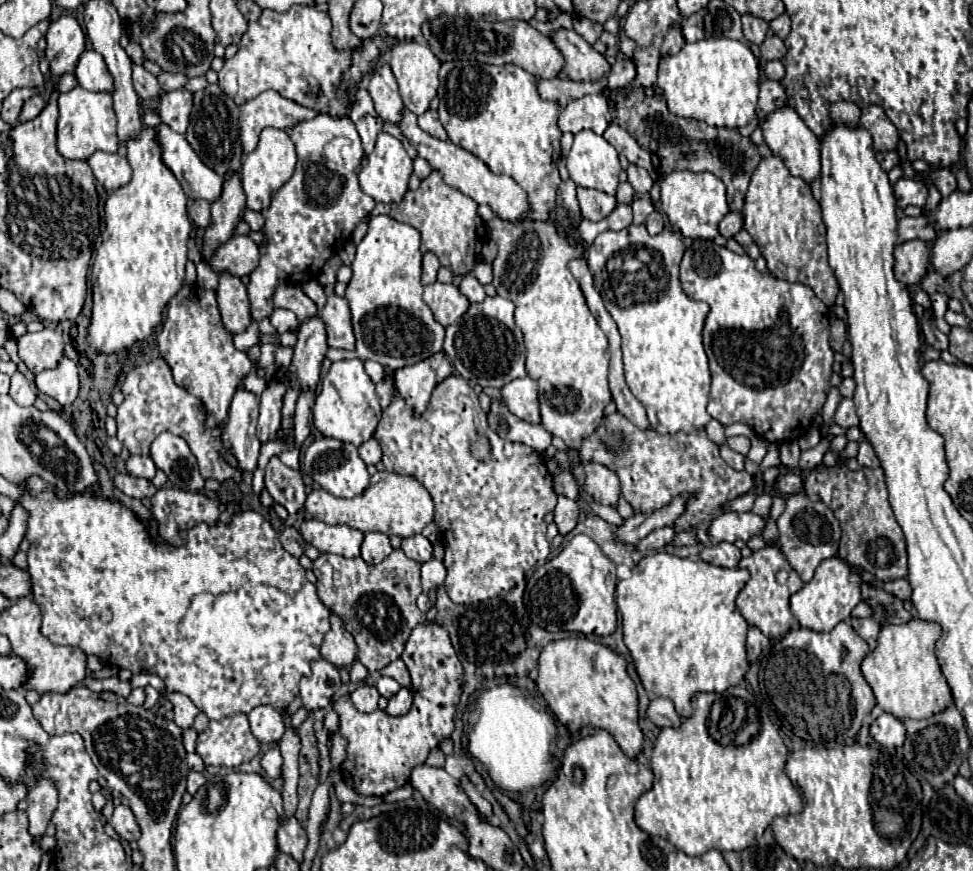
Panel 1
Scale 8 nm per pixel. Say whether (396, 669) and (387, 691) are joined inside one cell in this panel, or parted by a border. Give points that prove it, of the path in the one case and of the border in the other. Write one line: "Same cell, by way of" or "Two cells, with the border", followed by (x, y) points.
Two cells, with the border (377, 675), (393, 677), (393, 679), (395, 679), (395, 681), (397, 681), (397, 683), (399, 683), (401, 687)

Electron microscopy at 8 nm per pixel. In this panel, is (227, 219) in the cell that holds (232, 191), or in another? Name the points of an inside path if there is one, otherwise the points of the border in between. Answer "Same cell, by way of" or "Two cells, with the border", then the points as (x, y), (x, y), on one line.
Same cell, by way of (233, 201)

